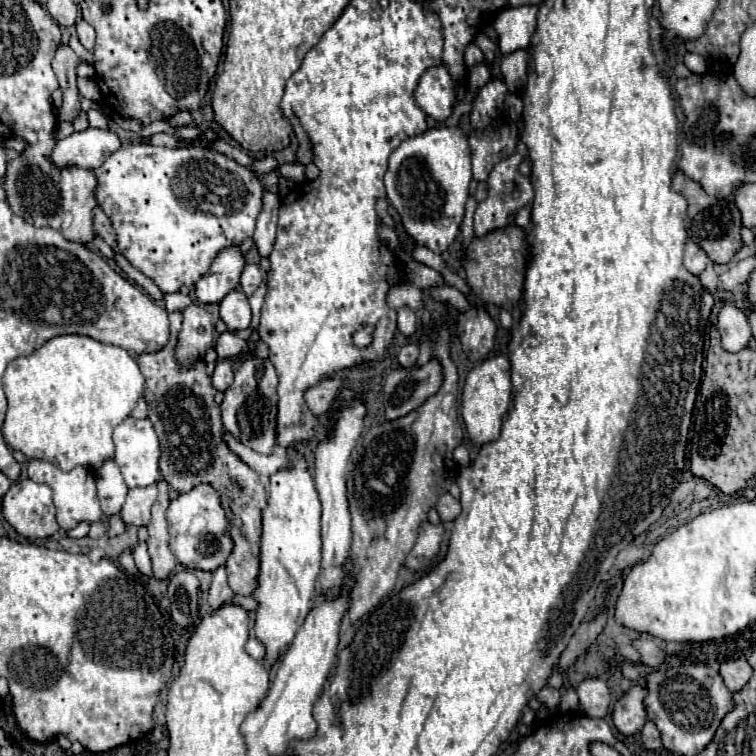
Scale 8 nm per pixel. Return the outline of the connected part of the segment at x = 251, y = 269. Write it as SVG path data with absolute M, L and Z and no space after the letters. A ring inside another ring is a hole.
M246 264L244 272L242 272L242 276L240 276L240 286L242 286L244 294L246 294L246 296L252 296L262 282L264 282L264 276L262 276L260 268L258 268L256 264Z

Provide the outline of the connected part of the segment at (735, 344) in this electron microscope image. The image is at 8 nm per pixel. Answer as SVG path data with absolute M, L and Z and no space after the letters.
M726 304L718 314L718 332L722 336L722 346L728 352L738 352L748 346L752 332L746 314L734 304Z

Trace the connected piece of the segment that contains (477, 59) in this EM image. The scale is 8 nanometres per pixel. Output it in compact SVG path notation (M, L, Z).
M472 42L472 44L468 44L468 48L466 48L466 52L464 52L464 62L466 62L466 66L470 68L470 66L474 66L474 64L480 64L484 60L484 56L482 56L482 52L480 52L480 48Z

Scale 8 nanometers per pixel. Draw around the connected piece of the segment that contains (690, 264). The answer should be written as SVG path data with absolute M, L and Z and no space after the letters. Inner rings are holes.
M688 242L686 244L686 252L684 252L684 266L686 266L686 270L690 270L692 274L700 276L706 270L708 262L710 262L708 254L696 242Z

